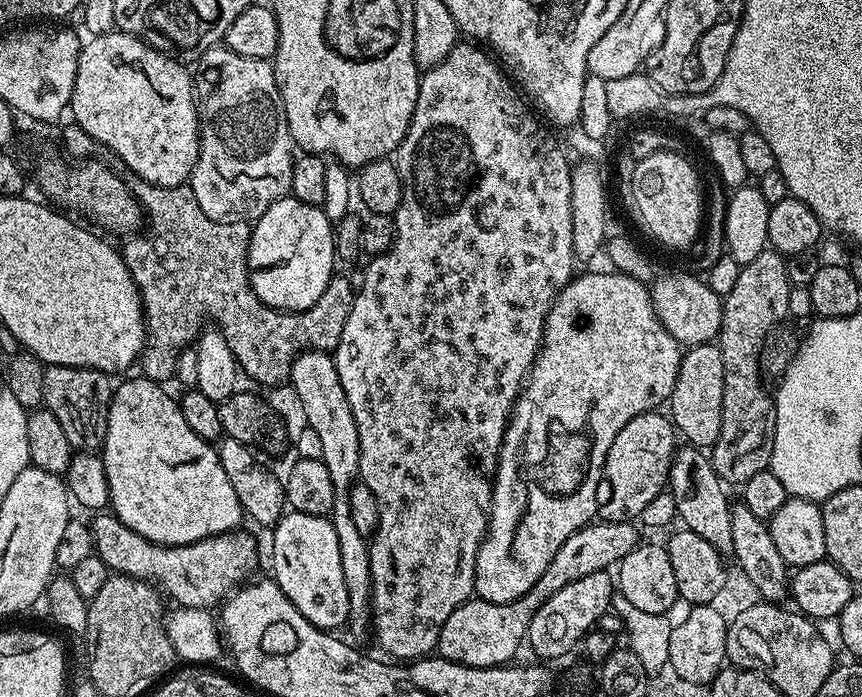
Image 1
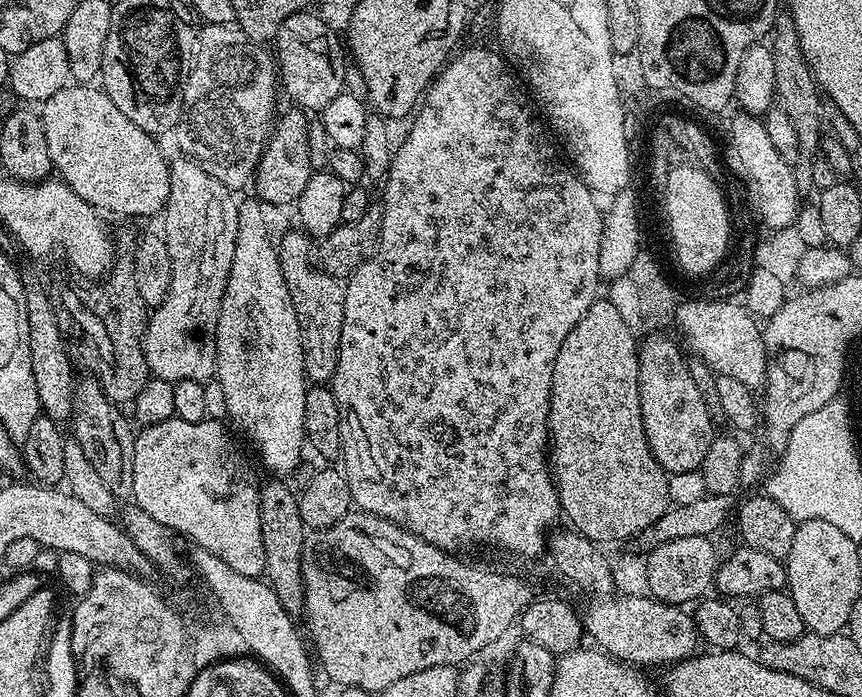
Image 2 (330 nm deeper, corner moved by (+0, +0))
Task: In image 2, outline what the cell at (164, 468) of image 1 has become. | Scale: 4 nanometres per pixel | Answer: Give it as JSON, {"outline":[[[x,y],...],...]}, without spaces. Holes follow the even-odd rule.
{"outline":[[[173,418],[161,424],[147,425],[147,427],[141,431],[144,433],[142,433],[133,444],[132,441],[130,444],[131,499],[142,510],[146,510],[146,514],[150,514],[150,518],[154,518],[154,522],[158,522],[163,528],[171,530],[173,533],[175,533],[174,531],[181,532],[179,535],[183,537],[183,539],[190,540],[193,544],[210,550],[210,554],[218,554],[218,558],[222,558],[222,562],[226,562],[226,566],[234,566],[234,570],[238,570],[238,574],[259,577],[264,571],[264,555],[262,554],[262,536],[260,523],[258,522],[258,492],[254,484],[252,488],[251,482],[244,477],[244,468],[240,465],[239,458],[236,457],[236,448],[232,445],[232,440],[228,437],[228,432],[223,428],[224,426],[221,421],[209,420],[207,418],[202,422],[182,422],[181,420]]]}

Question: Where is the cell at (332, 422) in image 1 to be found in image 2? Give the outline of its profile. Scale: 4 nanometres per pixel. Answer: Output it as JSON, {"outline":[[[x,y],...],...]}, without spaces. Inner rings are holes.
{"outline":[[[295,230],[278,240],[276,249],[282,278],[289,291],[290,302],[297,316],[304,375],[312,382],[331,381],[336,369],[336,347],[340,345],[342,314],[344,313],[344,284],[337,277],[316,267],[310,253],[314,244],[307,232]]]}

